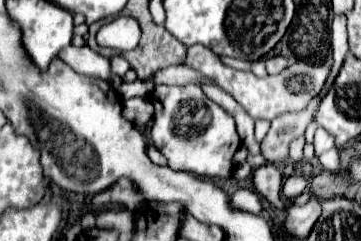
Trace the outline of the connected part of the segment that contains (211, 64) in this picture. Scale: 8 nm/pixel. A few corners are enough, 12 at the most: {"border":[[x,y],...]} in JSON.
{"border":[[209,47],[187,49],[185,65],[213,79],[253,117],[301,111],[329,67],[297,61],[255,77],[223,65]]}

